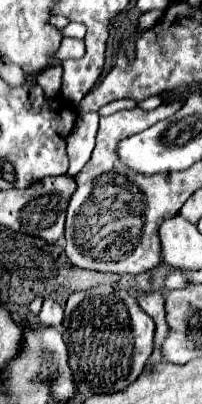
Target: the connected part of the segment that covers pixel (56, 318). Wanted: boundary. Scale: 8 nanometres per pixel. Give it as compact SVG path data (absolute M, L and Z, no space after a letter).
M46 298L44 306L42 306L40 314L38 314L40 324L42 326L56 326L56 328L60 328L62 326L62 318L64 318L64 308L56 300Z

